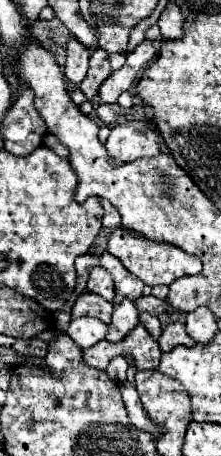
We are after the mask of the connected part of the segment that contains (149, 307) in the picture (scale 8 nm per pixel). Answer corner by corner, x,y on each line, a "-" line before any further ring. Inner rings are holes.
148,295
148,297
140,297
140,299
136,301
136,309
138,309
140,313
146,311
146,313
150,313
150,315
160,315
160,313
164,313
164,311
170,311
172,307
170,307
166,301

